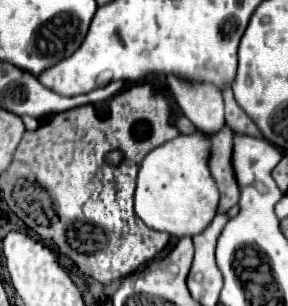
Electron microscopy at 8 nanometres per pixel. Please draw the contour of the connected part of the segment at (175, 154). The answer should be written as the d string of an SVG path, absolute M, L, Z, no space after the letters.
M197 128L193 134L179 134L145 156L137 174L135 214L149 228L185 238L201 234L211 224L219 208L219 188L207 170L207 154L211 154L209 134Z

